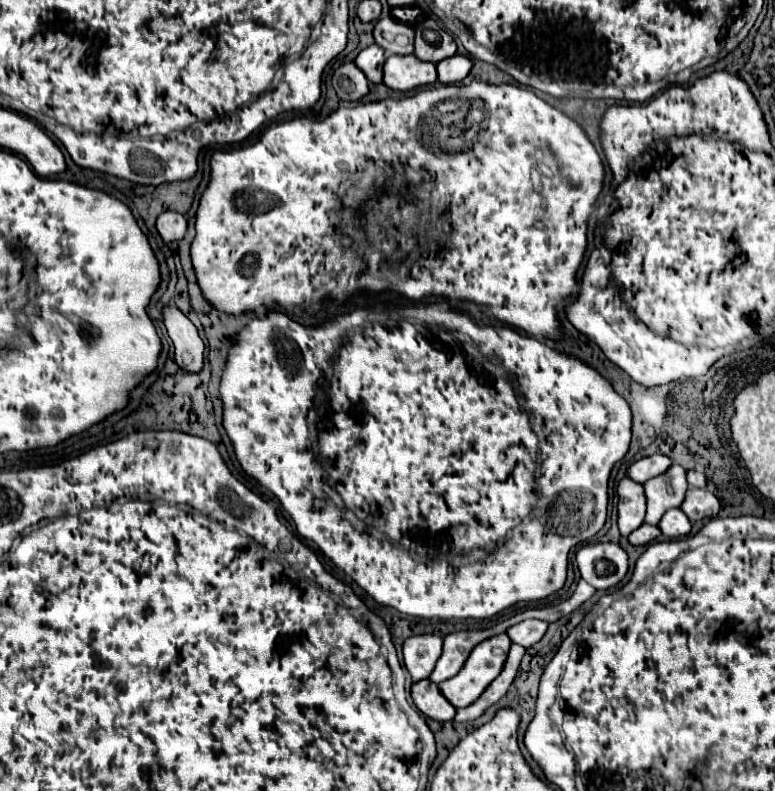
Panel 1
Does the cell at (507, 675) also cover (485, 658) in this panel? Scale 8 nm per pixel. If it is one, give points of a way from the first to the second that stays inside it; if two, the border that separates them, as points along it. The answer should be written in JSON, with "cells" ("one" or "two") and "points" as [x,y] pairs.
{"cells":"two","points":[[457,709],[470,707],[478,700],[482,692],[486,690],[490,682],[493,682],[494,678],[500,675],[513,643]]}

